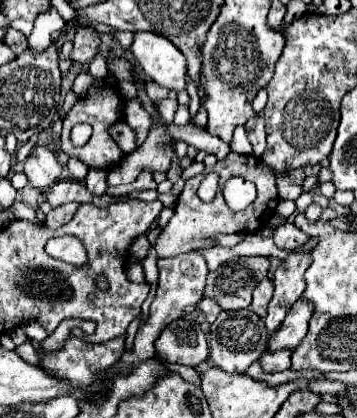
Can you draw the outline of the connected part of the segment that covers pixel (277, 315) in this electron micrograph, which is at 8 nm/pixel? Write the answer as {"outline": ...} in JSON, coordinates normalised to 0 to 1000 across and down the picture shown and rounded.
{"outline":[[[854,598],[854,617],[793,617],[787,636],[770,646],[765,665],[765,713],[748,737],[742,780],[748,794],[770,794],[782,775],[798,766],[815,727],[849,703],[854,694],[854,646],[871,636],[871,603]]]}

